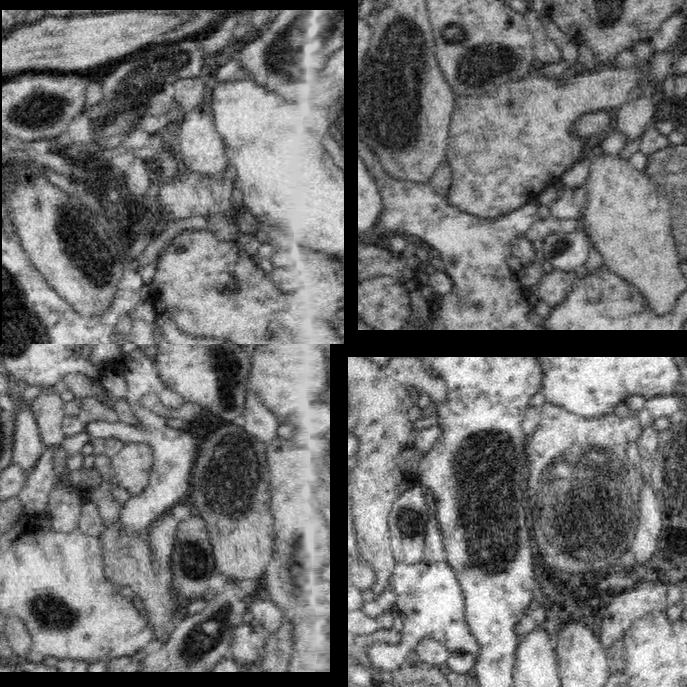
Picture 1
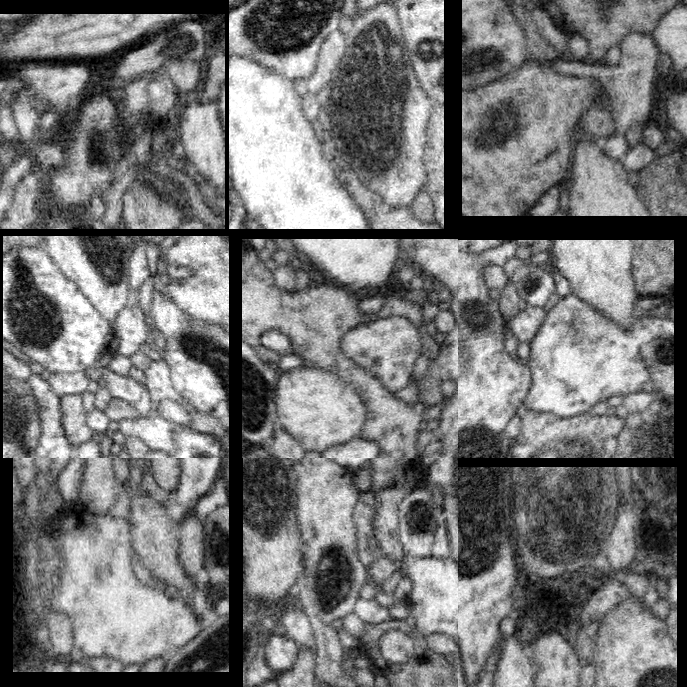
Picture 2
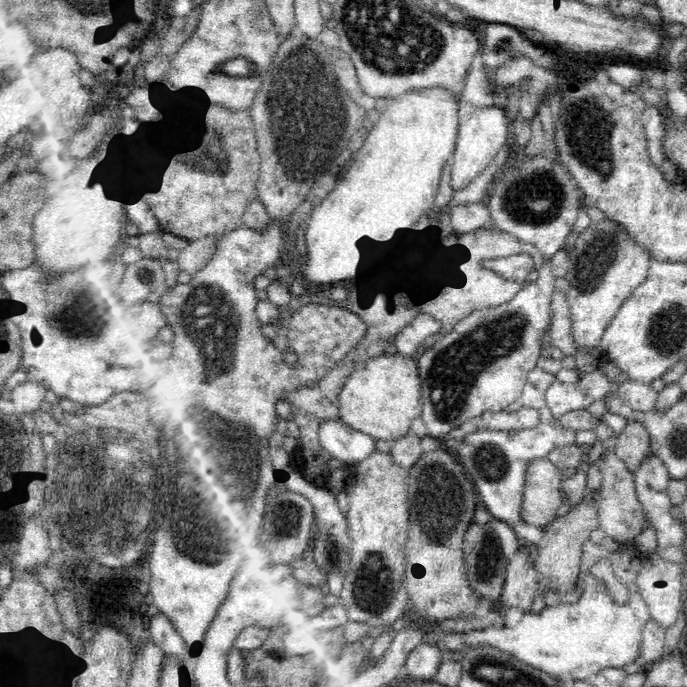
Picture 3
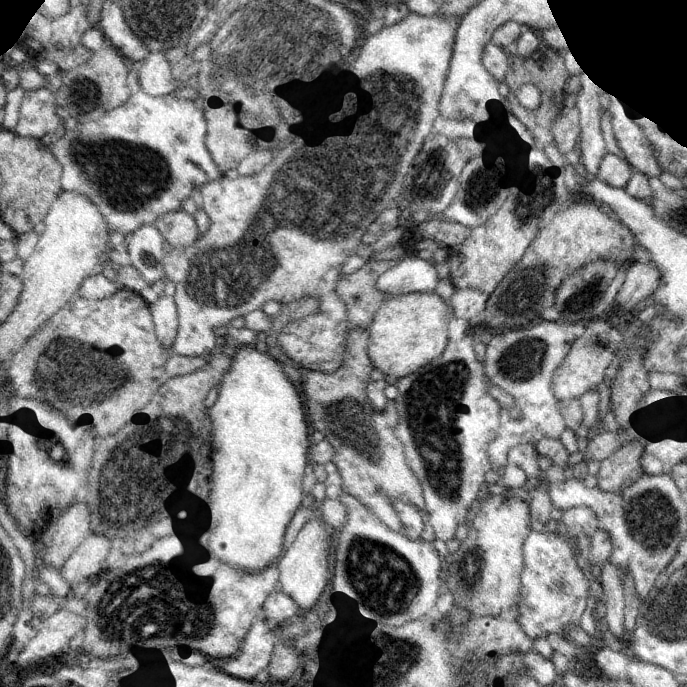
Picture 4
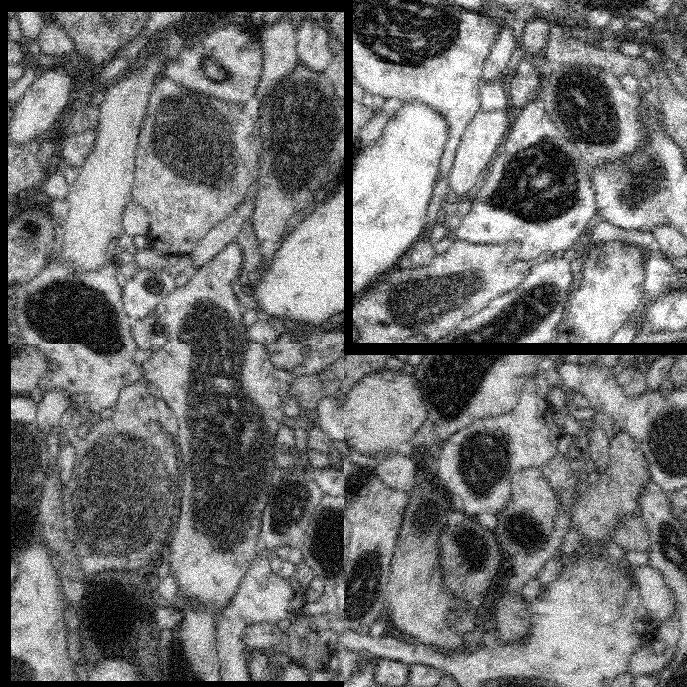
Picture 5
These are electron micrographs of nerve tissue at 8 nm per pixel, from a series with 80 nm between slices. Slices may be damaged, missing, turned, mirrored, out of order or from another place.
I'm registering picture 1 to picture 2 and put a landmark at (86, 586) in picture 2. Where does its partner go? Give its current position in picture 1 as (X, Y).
(47, 588)

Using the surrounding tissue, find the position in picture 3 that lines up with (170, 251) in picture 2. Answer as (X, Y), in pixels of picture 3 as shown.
(524, 248)

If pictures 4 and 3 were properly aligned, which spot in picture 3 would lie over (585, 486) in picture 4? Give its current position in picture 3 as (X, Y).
(621, 415)

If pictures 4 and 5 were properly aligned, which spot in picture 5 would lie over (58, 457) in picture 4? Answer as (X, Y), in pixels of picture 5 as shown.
(233, 75)

